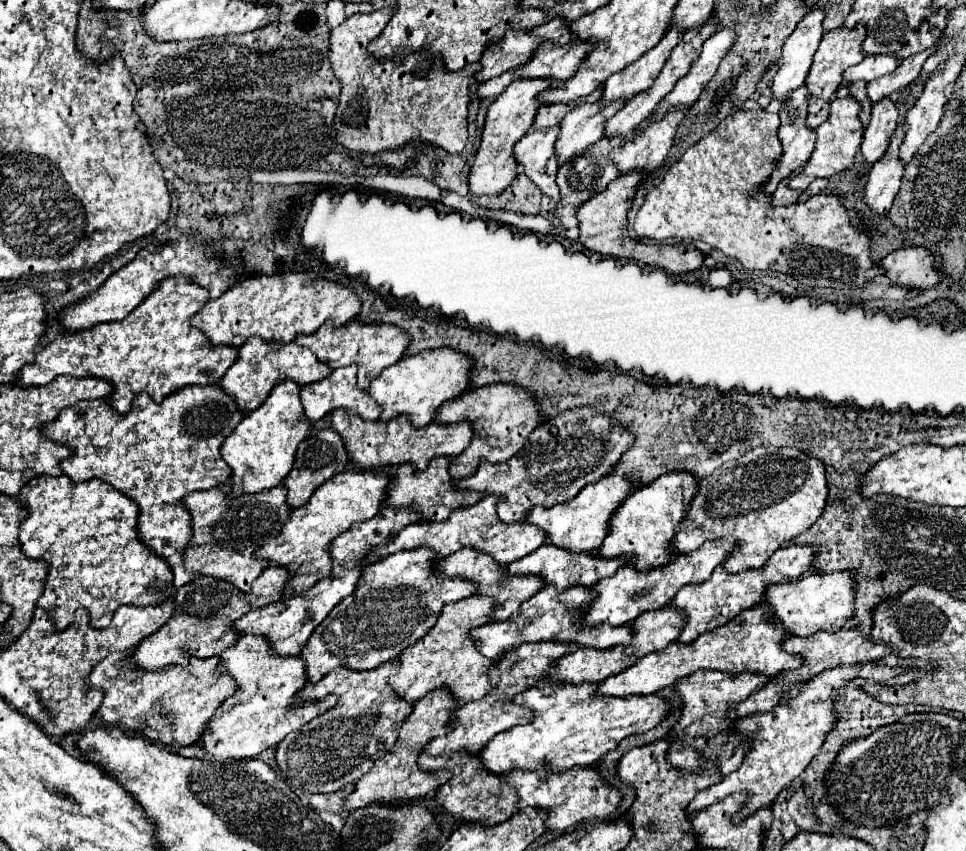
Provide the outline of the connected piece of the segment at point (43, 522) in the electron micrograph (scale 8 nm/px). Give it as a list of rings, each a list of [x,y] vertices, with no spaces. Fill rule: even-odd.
[[[38,476],[38,478],[32,478],[24,488],[28,488],[28,492],[24,490],[22,494],[18,494],[20,502],[26,504],[26,510],[28,510],[28,516],[22,520],[20,524],[20,548],[26,556],[30,556],[30,560],[44,560],[48,564],[48,574],[46,574],[46,588],[44,588],[44,594],[38,598],[38,606],[42,610],[46,610],[50,614],[50,620],[54,622],[56,630],[64,630],[72,618],[74,618],[74,612],[78,608],[86,608],[88,610],[88,618],[90,618],[90,626],[94,628],[106,628],[112,620],[112,614],[118,606],[122,604],[128,604],[128,606],[160,606],[164,604],[166,600],[172,598],[172,594],[176,592],[174,590],[174,584],[172,584],[172,572],[168,568],[166,562],[162,562],[162,558],[158,558],[156,554],[150,554],[150,550],[146,546],[142,546],[138,542],[138,536],[136,536],[136,514],[138,514],[138,506],[126,498],[124,494],[116,492],[114,488],[110,488],[110,484],[102,482],[102,480],[88,480],[88,482],[70,482],[70,478],[66,476]]]

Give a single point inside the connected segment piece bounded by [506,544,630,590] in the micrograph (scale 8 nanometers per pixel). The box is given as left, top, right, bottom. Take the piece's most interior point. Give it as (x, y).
(563, 569)

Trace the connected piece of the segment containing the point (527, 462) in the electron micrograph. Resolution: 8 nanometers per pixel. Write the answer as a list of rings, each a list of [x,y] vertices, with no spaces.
[[[574,408],[552,418],[552,422],[538,426],[530,434],[522,452],[506,464],[482,462],[474,476],[458,480],[455,484],[461,490],[496,494],[498,518],[506,524],[514,524],[522,522],[530,508],[552,508],[554,504],[574,498],[586,484],[598,482],[610,472],[612,464],[620,460],[630,444],[632,434],[628,434],[612,418],[598,414],[592,408]]]

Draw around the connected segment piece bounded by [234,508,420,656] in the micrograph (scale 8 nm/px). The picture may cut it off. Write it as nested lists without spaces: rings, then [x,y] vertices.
[[[380,510],[372,520],[354,524],[348,532],[340,534],[338,538],[334,538],[330,542],[330,556],[332,556],[332,572],[328,578],[322,578],[318,584],[314,584],[310,590],[286,600],[286,602],[278,602],[278,604],[270,604],[264,606],[260,610],[252,610],[246,616],[242,616],[238,622],[234,622],[234,626],[238,626],[238,630],[242,630],[242,634],[252,634],[252,636],[262,636],[268,640],[270,648],[274,654],[282,654],[282,656],[296,656],[298,650],[306,644],[306,640],[310,638],[312,630],[326,618],[326,614],[348,594],[354,592],[354,586],[358,582],[360,576],[360,560],[368,554],[370,548],[378,546],[378,544],[386,544],[390,540],[390,536],[398,534],[404,526],[418,522],[420,516],[414,510]]]

